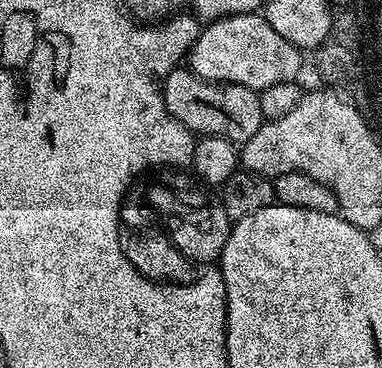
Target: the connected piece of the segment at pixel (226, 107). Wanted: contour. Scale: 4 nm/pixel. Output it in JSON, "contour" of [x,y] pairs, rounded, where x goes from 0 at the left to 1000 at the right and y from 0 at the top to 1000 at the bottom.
{"contour":[[[479,177],[442,196],[429,215],[427,272],[448,315],[513,370],[579,372],[618,394],[647,389],[694,332],[675,247],[618,226],[555,226]]]}

